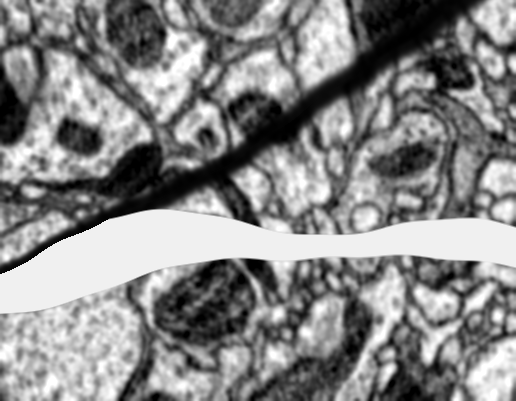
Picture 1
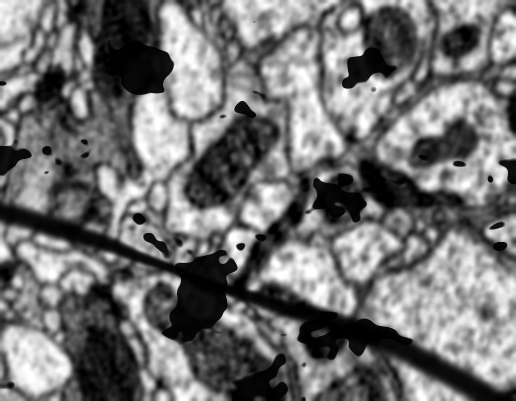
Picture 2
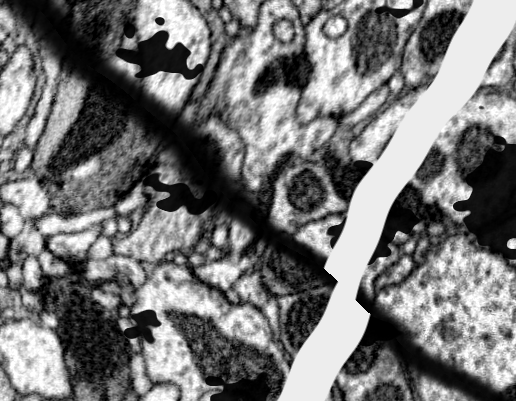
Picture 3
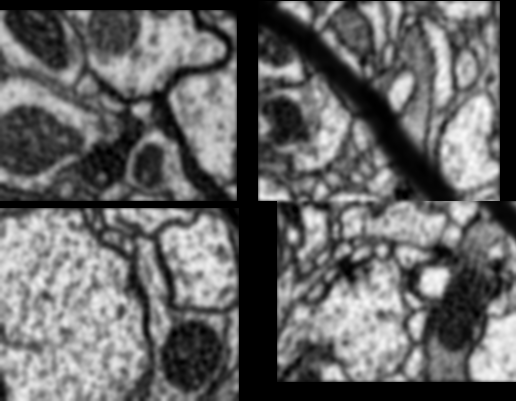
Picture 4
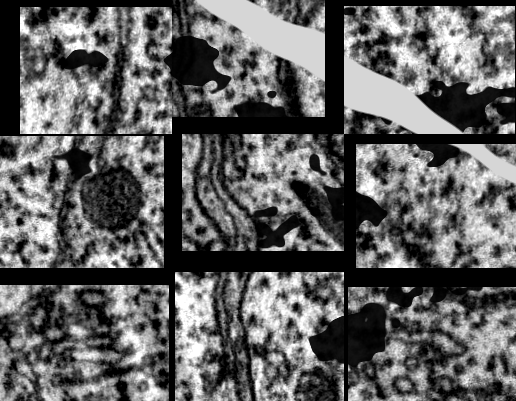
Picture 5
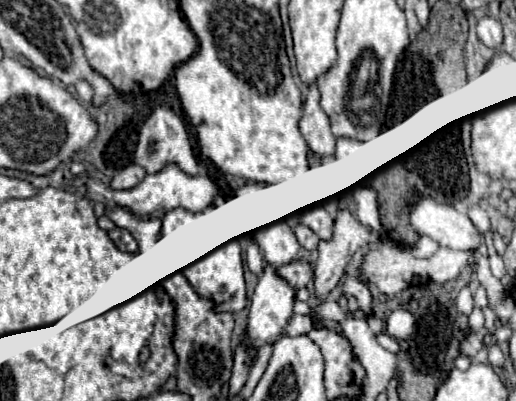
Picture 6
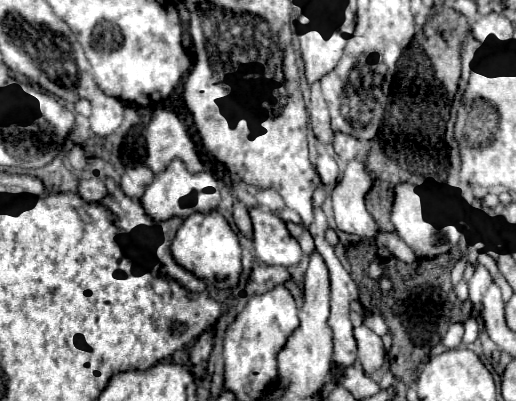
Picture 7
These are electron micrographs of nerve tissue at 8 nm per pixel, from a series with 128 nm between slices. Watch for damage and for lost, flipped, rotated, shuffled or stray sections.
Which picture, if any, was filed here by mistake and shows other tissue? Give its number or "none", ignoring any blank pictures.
5

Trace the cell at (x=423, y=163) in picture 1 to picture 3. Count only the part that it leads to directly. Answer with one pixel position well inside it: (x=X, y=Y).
(x=163, y=228)

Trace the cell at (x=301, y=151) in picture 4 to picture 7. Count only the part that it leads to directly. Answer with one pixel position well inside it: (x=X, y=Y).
(x=320, y=116)

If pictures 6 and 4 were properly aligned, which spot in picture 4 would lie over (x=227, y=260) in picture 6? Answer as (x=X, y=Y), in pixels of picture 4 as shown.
(x=215, y=246)

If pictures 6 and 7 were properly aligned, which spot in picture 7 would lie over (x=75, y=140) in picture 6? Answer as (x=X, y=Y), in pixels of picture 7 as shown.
(x=78, y=145)

